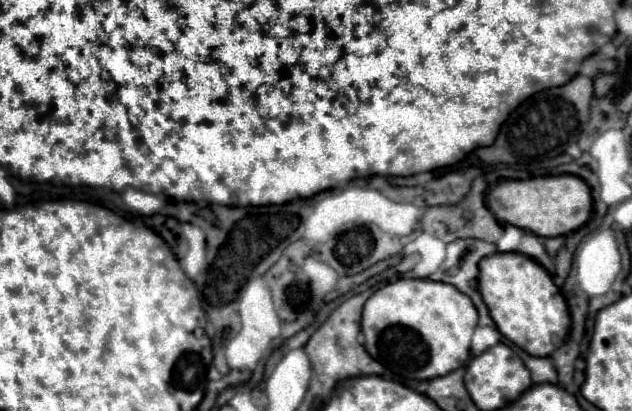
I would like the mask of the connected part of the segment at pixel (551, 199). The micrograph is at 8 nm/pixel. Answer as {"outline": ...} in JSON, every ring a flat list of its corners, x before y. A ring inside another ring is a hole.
{"outline":[[576,175,508,179,488,193,488,207,500,223,510,223,540,237,558,237,580,229,592,213,592,193]]}

